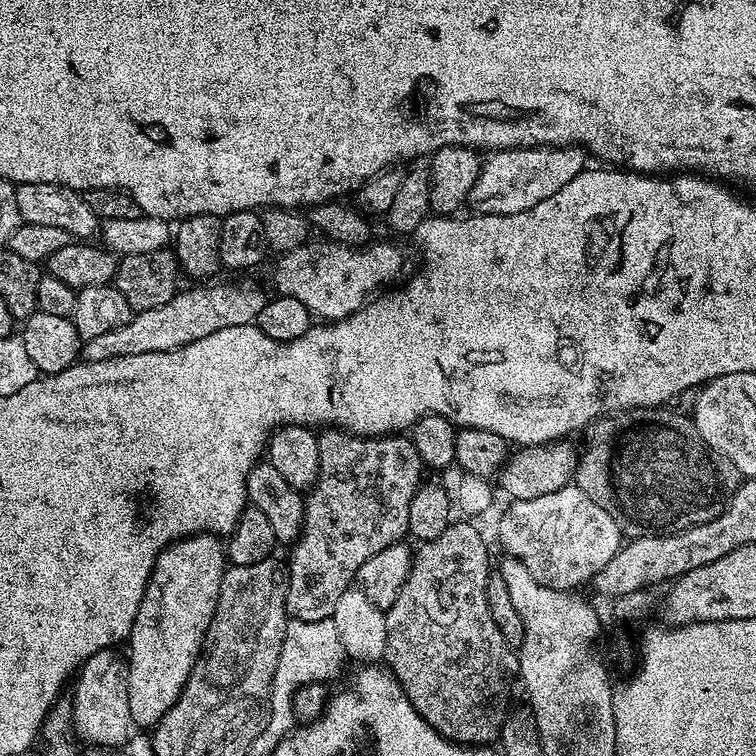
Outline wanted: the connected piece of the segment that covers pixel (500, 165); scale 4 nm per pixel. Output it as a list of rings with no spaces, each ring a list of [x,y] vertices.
[[[561,146],[558,148],[502,148],[491,153],[489,160],[480,165],[480,173],[468,194],[467,203],[476,214],[486,216],[505,216],[522,214],[530,206],[550,198],[573,180],[586,167],[586,152],[580,146]]]

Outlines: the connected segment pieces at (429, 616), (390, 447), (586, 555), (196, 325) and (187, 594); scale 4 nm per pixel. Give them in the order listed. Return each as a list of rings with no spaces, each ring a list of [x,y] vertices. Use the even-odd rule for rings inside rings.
[[[453,522],[438,538],[421,543],[414,552],[412,571],[398,590],[398,598],[384,613],[386,618],[386,650],[383,663],[402,686],[407,698],[422,718],[438,734],[456,744],[492,746],[500,739],[500,731],[510,715],[508,691],[518,680],[520,661],[506,638],[490,618],[486,602],[488,544],[475,528],[475,523]]]
[[[329,427],[318,436],[318,478],[304,502],[304,525],[300,536],[291,545],[286,563],[286,610],[298,622],[331,620],[338,598],[353,587],[362,562],[374,558],[378,550],[399,544],[408,536],[410,498],[420,489],[422,465],[418,450],[404,434],[390,436],[355,436]]]
[[[575,486],[554,490],[554,494],[542,494],[542,498],[530,498],[527,502],[512,500],[500,520],[500,544],[513,560],[522,562],[526,570],[539,584],[565,590],[579,589],[579,584],[587,585],[618,554],[622,543],[622,533],[614,519],[598,506],[590,502],[586,494]]]
[[[216,284],[207,292],[204,286],[192,286],[189,292],[177,291],[176,296],[166,306],[154,306],[154,310],[137,312],[126,326],[118,330],[106,330],[98,338],[83,341],[82,356],[90,362],[106,362],[110,358],[122,358],[130,354],[150,354],[169,352],[187,344],[195,346],[198,338],[226,330],[230,326],[246,326],[253,323],[262,310],[266,293],[252,284],[239,288],[236,284]]]
[[[197,534],[176,540],[162,549],[148,579],[138,614],[134,618],[132,634],[126,641],[128,685],[130,686],[130,718],[137,729],[151,729],[174,706],[190,678],[200,647],[208,633],[210,622],[218,606],[218,594],[222,590],[222,578],[226,571],[226,548],[221,537]]]

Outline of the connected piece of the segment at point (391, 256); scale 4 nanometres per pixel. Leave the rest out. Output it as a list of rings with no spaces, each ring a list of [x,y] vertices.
[[[307,242],[292,252],[283,253],[272,272],[272,284],[279,295],[298,298],[313,317],[324,322],[353,316],[373,294],[383,289],[380,288],[383,284],[394,283],[404,268],[404,256],[392,244],[372,242],[363,248],[347,248],[323,243]]]

